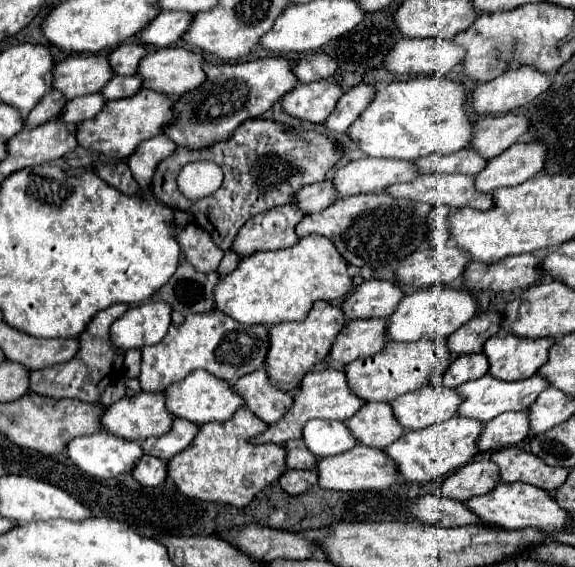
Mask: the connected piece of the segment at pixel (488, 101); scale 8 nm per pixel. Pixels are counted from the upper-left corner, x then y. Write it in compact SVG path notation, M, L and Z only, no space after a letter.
M519 67L499 79L477 85L471 95L471 109L477 115L503 115L531 103L549 85L551 79L545 73L533 67Z

